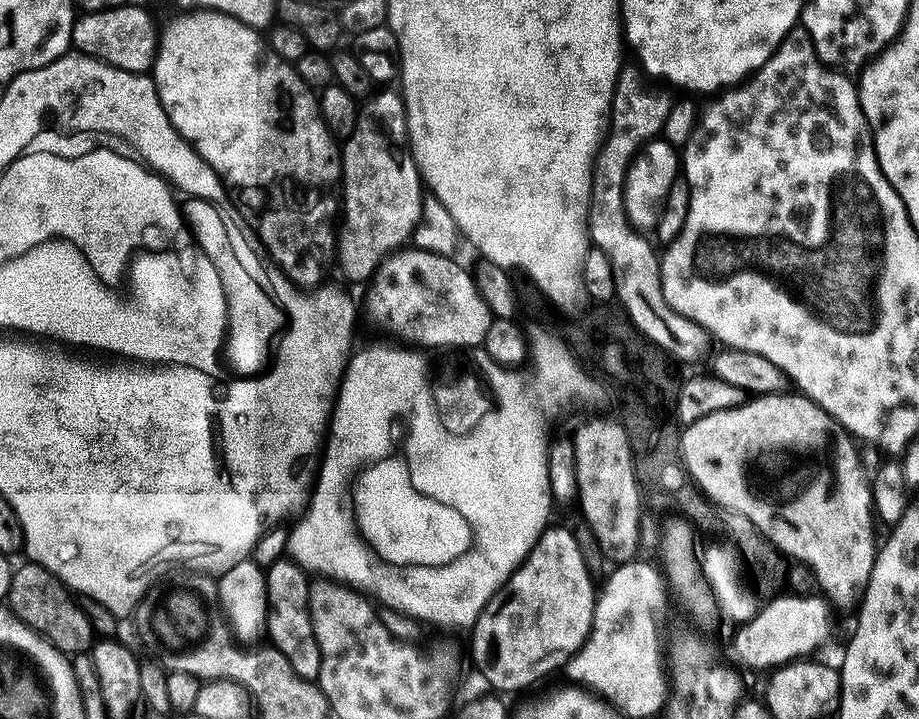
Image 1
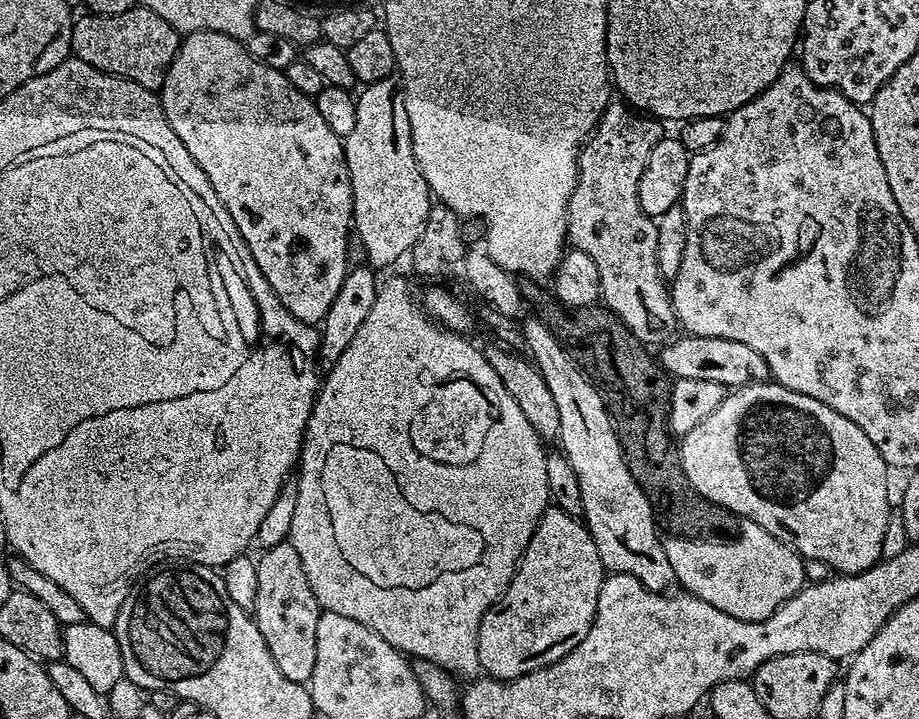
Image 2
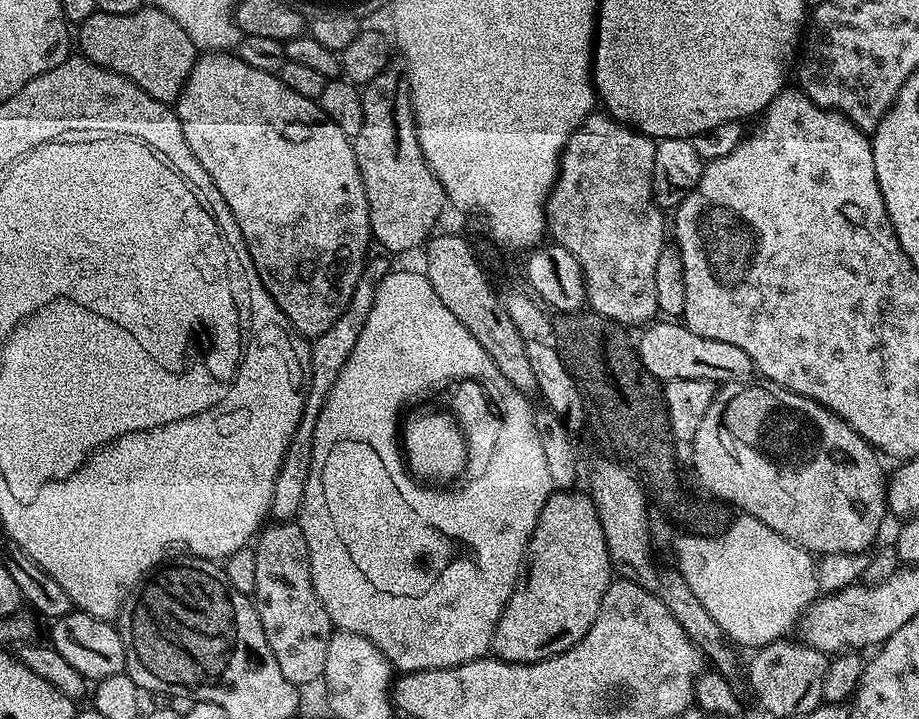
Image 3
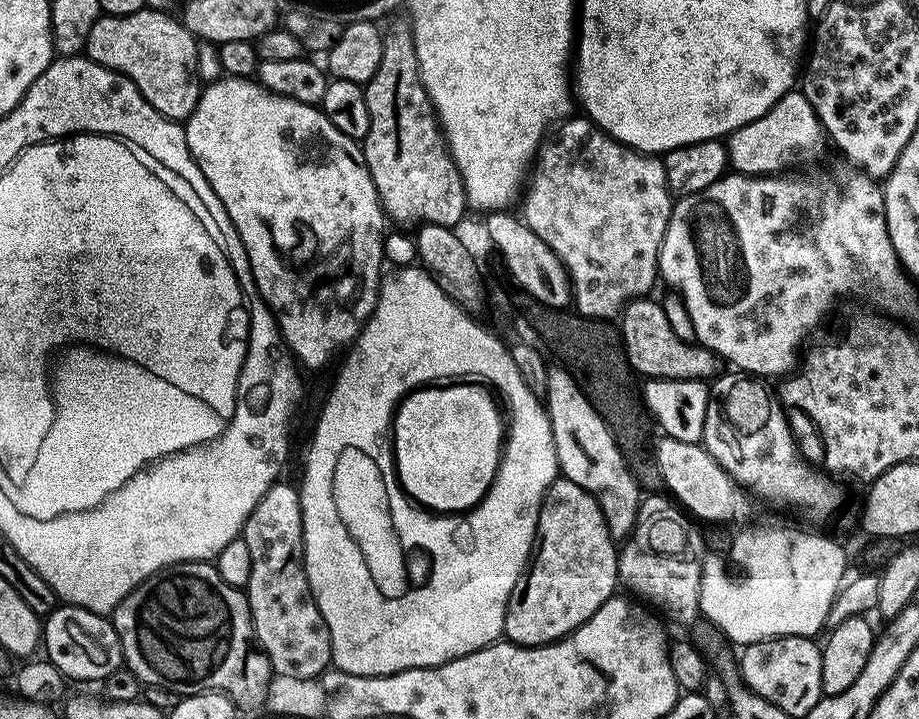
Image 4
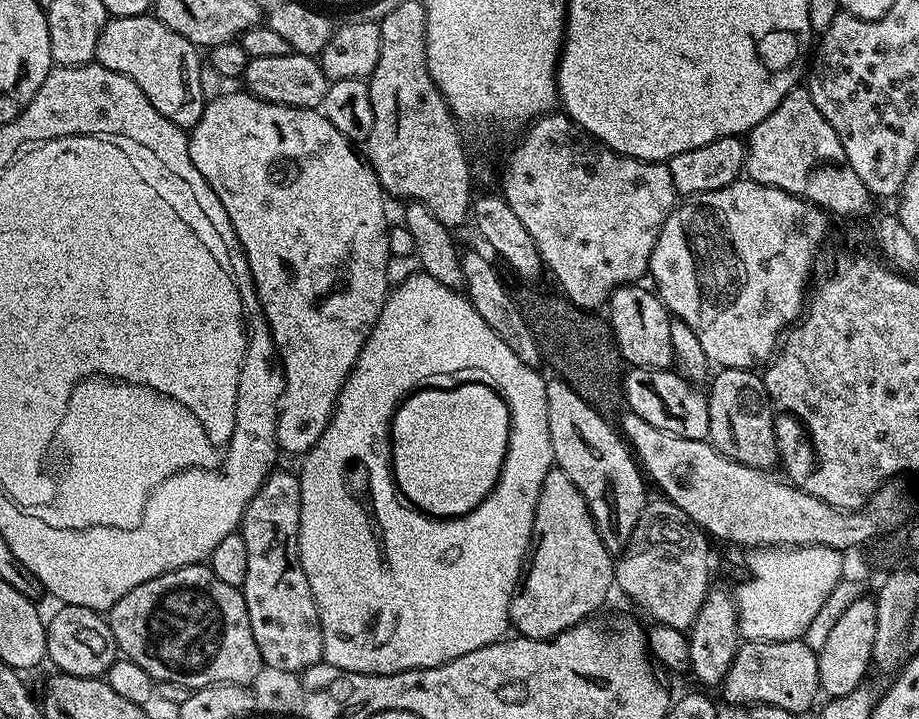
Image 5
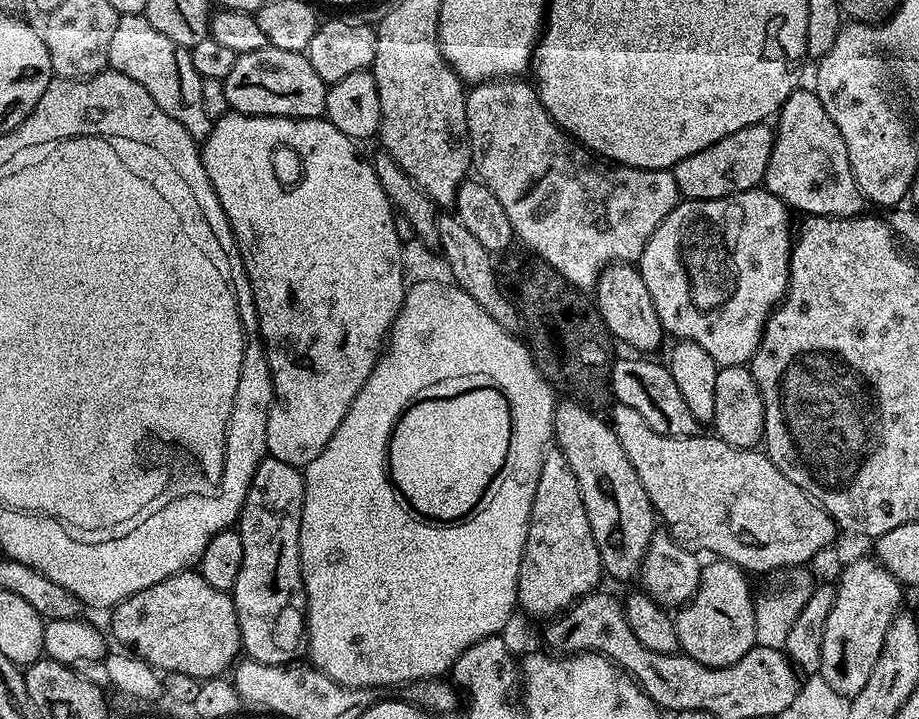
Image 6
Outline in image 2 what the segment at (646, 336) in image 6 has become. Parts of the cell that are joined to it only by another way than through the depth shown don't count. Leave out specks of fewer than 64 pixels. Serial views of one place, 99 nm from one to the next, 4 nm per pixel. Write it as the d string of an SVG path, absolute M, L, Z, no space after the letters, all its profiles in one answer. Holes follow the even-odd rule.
M683 335L658 352L660 366L669 377L676 380L706 378L706 382L718 382L729 389L740 388L744 384L758 384L769 379L766 358L762 358L758 350L746 346L746 342L734 342L730 338L714 338L713 336Z

